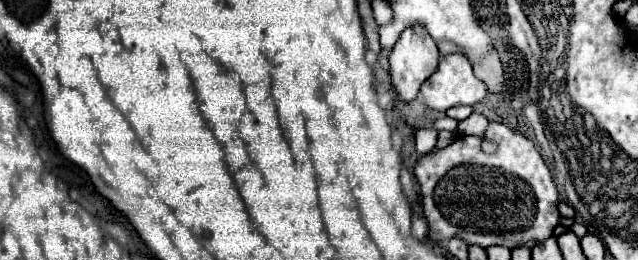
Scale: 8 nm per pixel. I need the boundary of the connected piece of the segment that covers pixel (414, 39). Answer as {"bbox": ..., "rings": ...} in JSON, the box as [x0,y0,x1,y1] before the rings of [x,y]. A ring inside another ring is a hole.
{"bbox":[390,26,438,102],"rings":[[[414,26],[400,34],[390,54],[390,78],[400,102],[412,102],[416,98],[422,82],[434,74],[438,58],[436,42],[422,26]]]}

